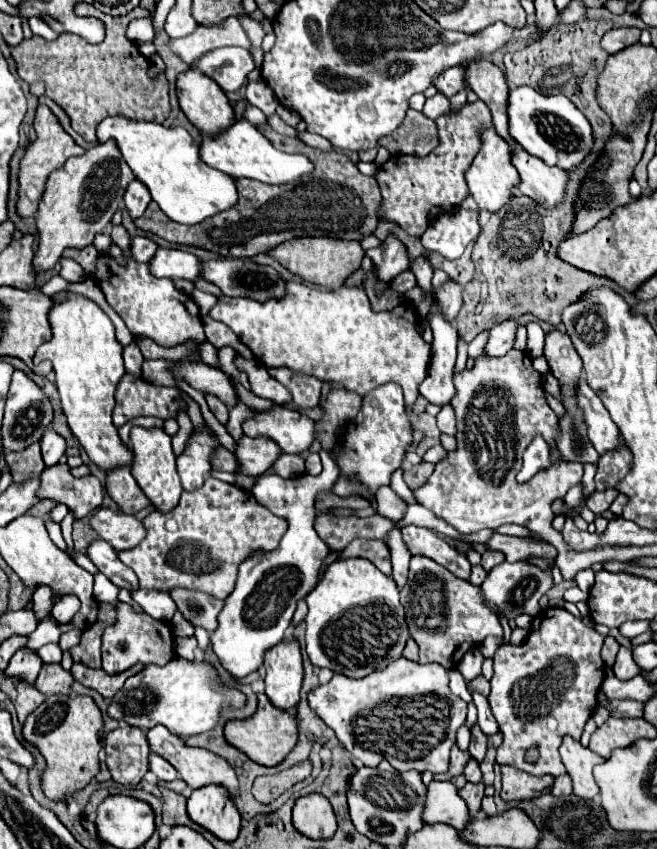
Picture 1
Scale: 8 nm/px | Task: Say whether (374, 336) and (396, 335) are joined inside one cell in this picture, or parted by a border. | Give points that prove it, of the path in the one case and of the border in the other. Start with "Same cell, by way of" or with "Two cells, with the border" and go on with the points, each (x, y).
Same cell, by way of (383, 343)

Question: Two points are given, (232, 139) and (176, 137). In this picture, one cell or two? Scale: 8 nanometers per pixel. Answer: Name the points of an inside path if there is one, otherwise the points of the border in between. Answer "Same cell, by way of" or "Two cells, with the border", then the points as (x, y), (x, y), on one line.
Two cells, with the border (199, 143), (199, 156), (201, 160), (211, 166), (211, 168), (220, 170), (235, 179)

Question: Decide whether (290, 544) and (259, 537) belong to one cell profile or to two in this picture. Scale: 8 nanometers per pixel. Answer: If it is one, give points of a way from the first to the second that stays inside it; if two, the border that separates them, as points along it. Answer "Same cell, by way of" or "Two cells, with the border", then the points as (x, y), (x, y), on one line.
Two cells, with the border (253, 556), (275, 551), (279, 547), (282, 535), (285, 534), (285, 532), (287, 532), (287, 526), (289, 526), (289, 524), (287, 524)

